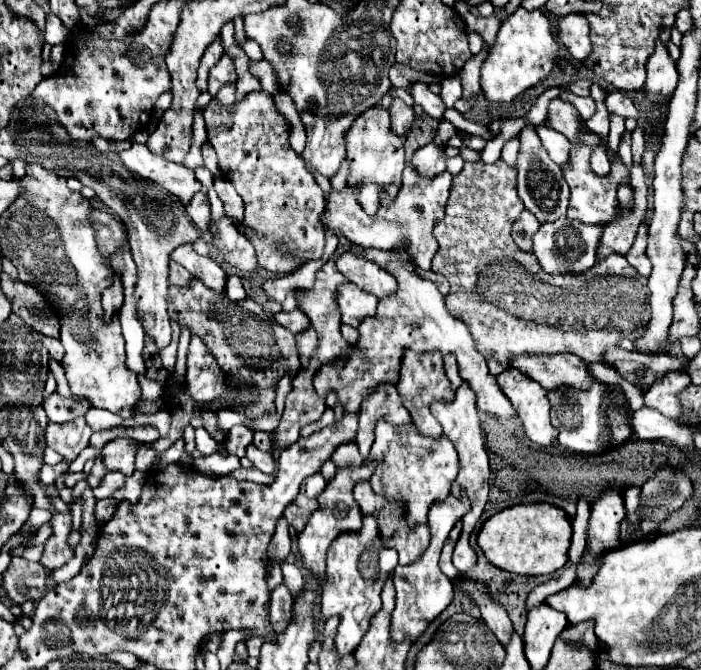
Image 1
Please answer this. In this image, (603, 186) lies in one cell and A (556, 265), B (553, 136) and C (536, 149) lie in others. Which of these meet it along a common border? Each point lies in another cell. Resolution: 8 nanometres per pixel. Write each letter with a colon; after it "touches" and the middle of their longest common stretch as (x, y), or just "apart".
A: touches (582, 222)
B: touches (568, 154)
C: touches (568, 189)

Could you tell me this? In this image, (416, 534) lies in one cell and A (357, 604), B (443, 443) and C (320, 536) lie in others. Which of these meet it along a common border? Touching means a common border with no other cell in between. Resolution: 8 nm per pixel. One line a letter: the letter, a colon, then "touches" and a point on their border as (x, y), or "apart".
A: touches (380, 535)
B: touches (397, 502)
C: touches (354, 498)

